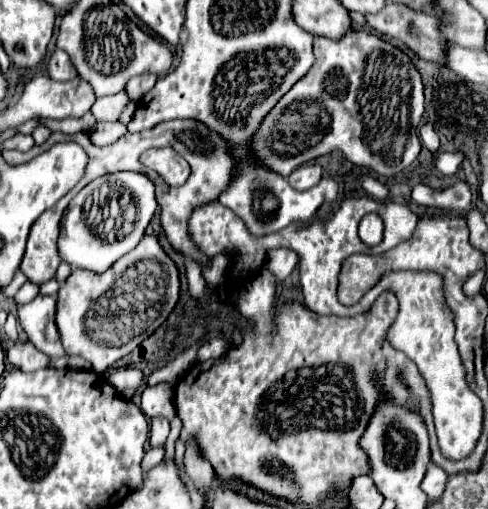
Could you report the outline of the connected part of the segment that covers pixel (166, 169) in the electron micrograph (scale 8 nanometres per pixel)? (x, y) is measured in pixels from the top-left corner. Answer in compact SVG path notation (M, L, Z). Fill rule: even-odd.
M153 148L141 154L141 164L161 174L171 187L185 183L191 172L189 164L173 148Z

